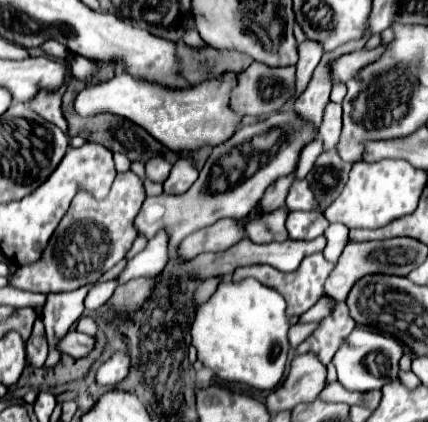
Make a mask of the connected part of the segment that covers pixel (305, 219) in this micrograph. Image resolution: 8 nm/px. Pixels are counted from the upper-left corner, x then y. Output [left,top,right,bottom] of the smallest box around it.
[287,212,329,240]

